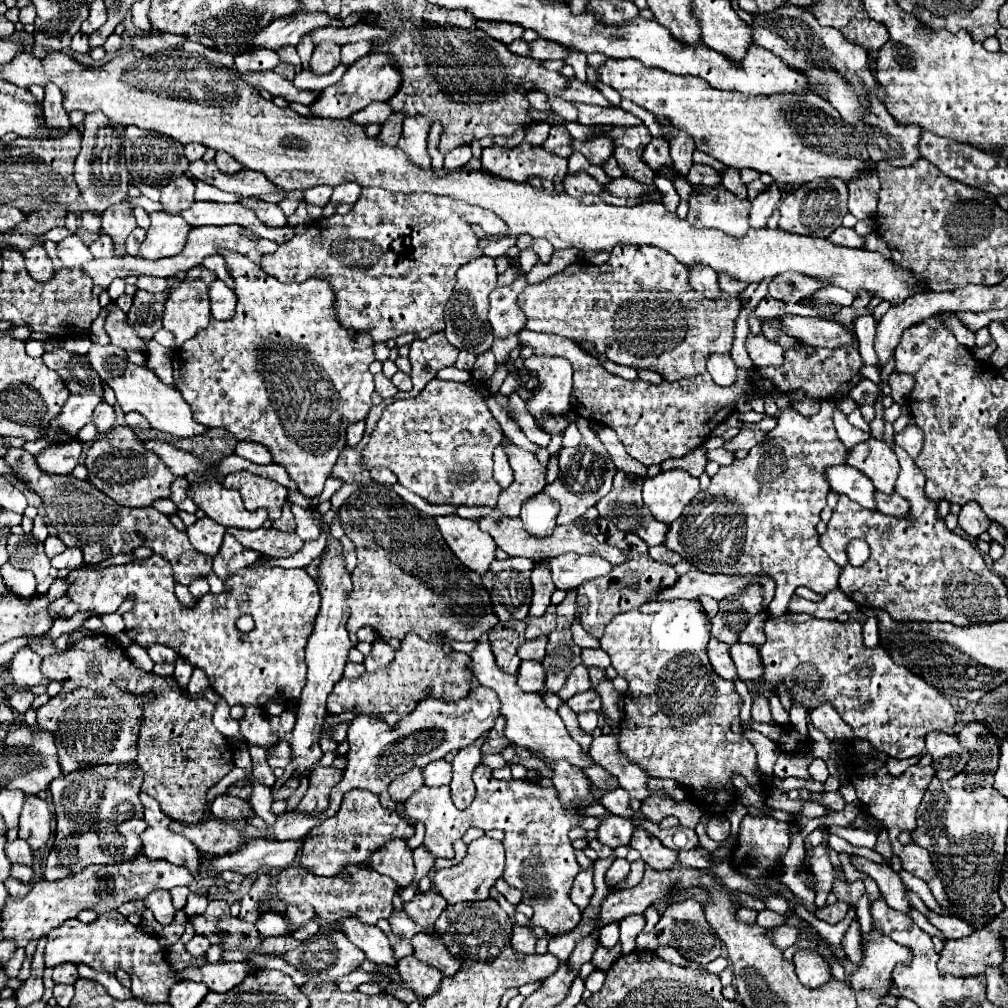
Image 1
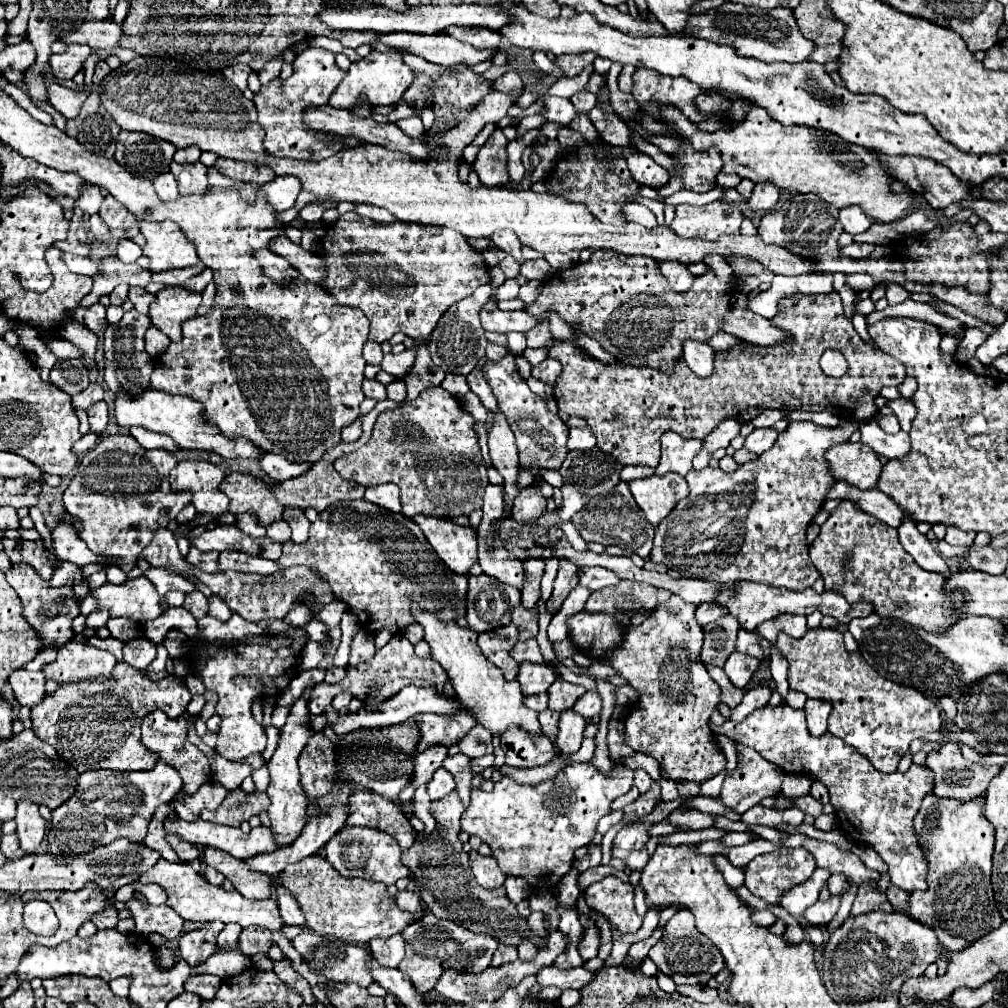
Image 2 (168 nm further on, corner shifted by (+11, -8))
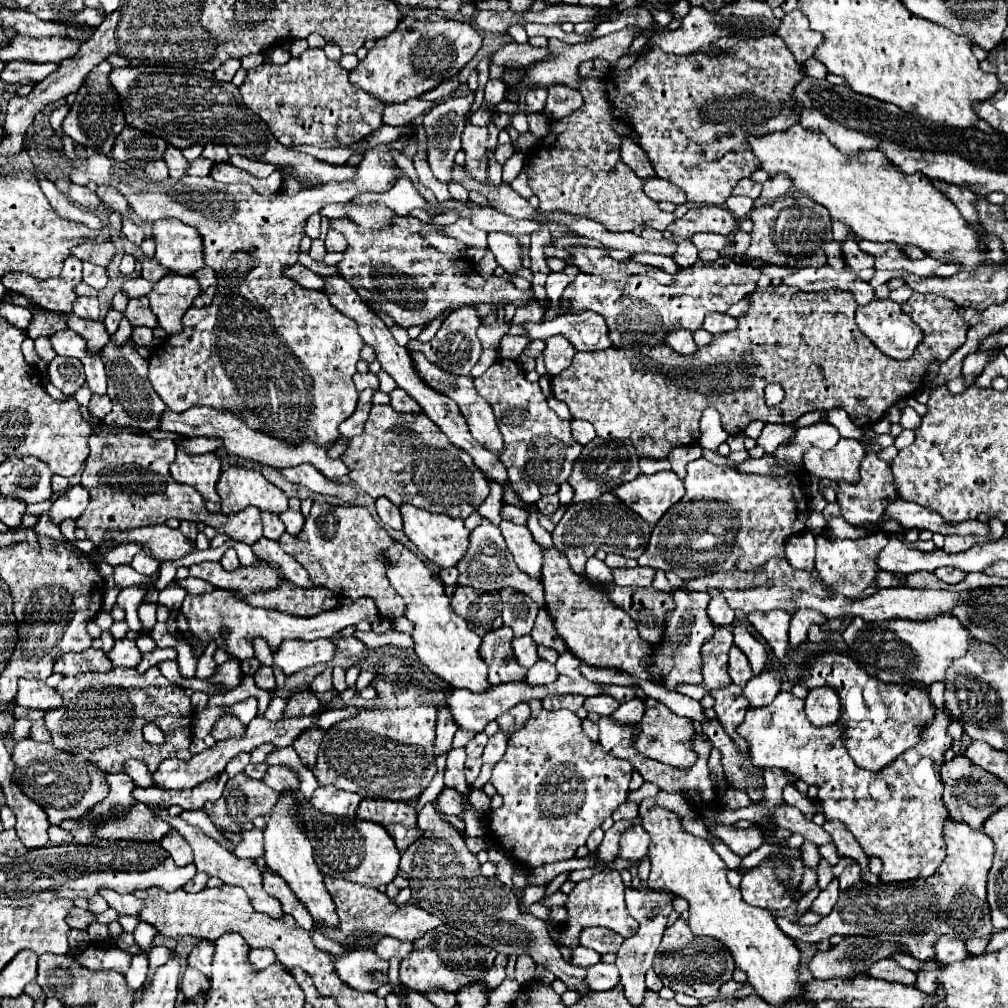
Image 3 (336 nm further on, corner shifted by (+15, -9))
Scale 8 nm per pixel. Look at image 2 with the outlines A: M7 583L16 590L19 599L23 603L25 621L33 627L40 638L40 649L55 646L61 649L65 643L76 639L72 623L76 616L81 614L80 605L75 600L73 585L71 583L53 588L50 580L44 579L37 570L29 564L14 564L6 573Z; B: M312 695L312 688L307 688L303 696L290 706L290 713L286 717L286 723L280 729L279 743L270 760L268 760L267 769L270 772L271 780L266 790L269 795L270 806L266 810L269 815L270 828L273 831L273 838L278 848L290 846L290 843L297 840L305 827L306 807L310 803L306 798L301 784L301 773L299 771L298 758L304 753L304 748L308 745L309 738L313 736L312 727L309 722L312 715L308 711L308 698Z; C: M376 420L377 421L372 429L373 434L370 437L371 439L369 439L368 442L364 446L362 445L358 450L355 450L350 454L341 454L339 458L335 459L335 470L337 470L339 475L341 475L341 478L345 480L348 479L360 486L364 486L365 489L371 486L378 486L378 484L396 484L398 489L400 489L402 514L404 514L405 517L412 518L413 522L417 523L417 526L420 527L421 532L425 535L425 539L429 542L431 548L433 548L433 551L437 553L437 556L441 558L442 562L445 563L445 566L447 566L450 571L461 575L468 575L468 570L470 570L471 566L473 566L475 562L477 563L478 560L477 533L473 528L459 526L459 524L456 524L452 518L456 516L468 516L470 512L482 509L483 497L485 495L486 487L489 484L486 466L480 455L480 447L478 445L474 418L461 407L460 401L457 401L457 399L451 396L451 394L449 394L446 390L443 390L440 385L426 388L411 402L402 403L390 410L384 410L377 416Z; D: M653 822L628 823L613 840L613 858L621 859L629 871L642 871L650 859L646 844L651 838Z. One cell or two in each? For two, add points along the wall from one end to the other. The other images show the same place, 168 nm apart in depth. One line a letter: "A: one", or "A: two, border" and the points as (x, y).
A: one
B: one
C: two, border (412, 518), (421, 513), (423, 515), (435, 515), (451, 519)
D: one

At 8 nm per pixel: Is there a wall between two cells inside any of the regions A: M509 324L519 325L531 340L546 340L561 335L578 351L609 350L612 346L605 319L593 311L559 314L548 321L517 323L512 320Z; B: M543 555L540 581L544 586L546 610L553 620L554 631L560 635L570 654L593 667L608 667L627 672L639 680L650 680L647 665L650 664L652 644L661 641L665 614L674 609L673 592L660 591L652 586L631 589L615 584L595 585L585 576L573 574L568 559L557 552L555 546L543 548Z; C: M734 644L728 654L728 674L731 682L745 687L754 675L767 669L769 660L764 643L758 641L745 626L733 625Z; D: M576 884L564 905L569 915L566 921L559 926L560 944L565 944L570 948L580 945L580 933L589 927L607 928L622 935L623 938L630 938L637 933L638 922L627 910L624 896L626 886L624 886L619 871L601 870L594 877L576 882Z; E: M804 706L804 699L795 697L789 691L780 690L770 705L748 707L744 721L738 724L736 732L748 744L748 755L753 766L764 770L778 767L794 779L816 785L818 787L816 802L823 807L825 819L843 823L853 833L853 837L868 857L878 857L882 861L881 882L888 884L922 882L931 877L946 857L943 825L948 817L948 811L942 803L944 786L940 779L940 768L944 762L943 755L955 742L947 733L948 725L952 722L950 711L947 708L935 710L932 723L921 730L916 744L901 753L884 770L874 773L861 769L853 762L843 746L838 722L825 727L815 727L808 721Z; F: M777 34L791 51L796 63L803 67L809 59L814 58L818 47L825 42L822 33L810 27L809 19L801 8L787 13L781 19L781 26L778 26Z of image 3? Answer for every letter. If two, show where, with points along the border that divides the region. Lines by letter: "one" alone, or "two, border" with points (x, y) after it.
A: one
B: two, border (600, 586), (605, 597), (637, 624), (638, 634), (651, 644)
C: two, border (734, 643), (748, 661), (753, 676)
D: one
E: one
F: one

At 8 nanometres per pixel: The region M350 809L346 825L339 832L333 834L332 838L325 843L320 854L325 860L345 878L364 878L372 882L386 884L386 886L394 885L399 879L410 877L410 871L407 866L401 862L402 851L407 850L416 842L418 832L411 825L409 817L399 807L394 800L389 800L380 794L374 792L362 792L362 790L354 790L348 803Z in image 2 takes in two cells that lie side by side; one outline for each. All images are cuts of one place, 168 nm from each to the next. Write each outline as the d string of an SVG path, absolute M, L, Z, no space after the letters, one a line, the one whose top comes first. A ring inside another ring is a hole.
M358 789L352 792L348 808L346 826L371 827L387 832L402 851L416 842L419 834L396 801Z
M345 825L325 843L320 854L345 878L364 878L391 886L397 880L411 876L409 868L401 862L402 849L395 839L387 832L371 827Z

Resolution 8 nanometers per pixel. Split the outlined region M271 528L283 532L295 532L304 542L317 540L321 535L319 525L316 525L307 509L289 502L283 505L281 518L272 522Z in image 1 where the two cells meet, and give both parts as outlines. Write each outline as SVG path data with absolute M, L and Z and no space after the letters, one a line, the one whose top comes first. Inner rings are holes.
M288 502L283 505L281 518L272 522L272 527L283 532L295 532L295 519L291 512L291 504Z
M291 504L291 512L295 519L295 534L304 542L317 540L321 535L319 525L302 506Z

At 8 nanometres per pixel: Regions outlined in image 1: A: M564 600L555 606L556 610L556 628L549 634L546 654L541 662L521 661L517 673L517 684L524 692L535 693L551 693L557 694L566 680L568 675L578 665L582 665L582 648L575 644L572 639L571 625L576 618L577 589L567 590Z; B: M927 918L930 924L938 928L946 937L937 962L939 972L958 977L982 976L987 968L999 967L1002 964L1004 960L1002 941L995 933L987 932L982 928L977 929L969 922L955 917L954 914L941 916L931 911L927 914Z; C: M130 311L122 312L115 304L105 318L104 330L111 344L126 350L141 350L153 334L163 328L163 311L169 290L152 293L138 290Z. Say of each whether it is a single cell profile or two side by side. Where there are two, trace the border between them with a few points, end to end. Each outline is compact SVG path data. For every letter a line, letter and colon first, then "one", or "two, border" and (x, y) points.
A: two, border (541, 662), (544, 672), (544, 692)
B: two, border (976, 930), (965, 936), (946, 939)
C: two, border (127, 313), (127, 321), (146, 343)

